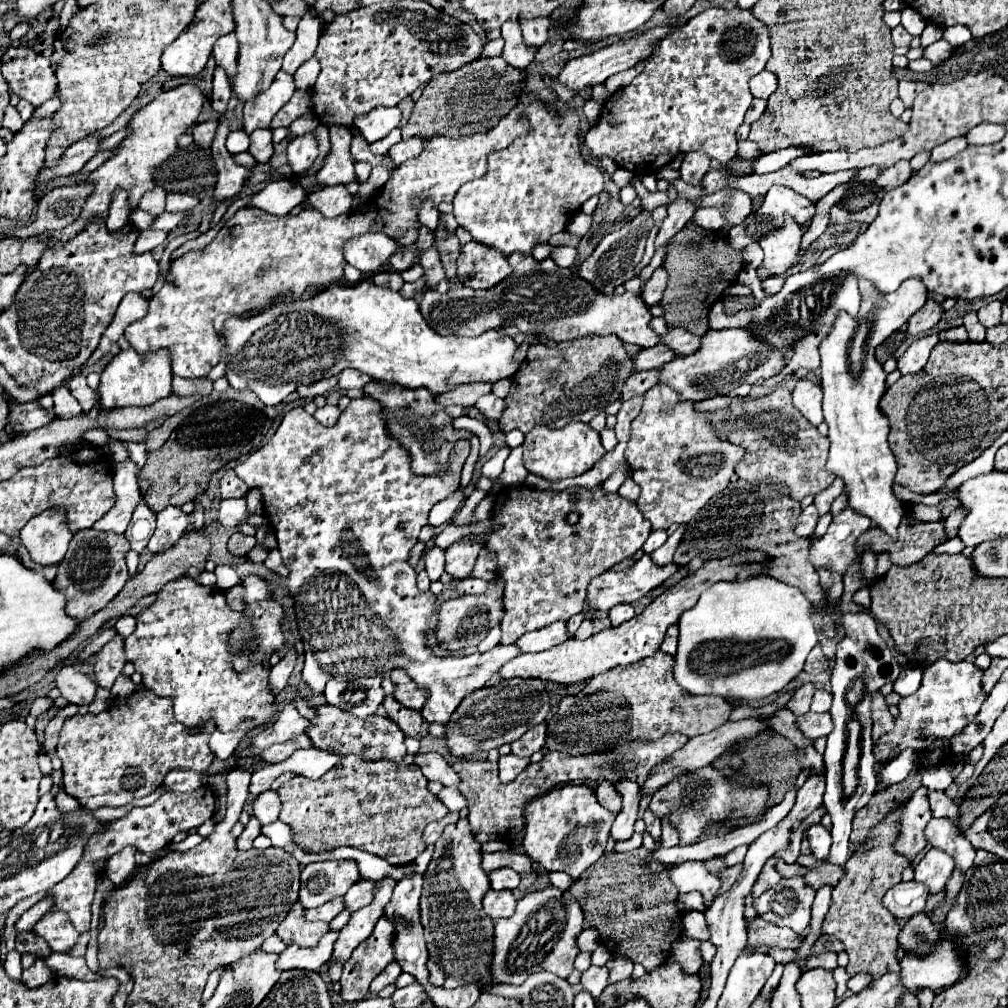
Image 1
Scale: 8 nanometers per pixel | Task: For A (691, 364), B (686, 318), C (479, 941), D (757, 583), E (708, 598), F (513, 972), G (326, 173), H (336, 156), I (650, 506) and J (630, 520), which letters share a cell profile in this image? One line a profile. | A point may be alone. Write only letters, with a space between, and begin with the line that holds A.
A
B
C
D E
F
G H
I
J

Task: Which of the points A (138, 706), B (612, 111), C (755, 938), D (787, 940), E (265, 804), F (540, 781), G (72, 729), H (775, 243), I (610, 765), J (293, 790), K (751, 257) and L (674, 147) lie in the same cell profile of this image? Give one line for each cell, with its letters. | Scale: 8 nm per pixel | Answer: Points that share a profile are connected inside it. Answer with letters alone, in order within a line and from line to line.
A G
B L
C D
E
F I
H
J
K

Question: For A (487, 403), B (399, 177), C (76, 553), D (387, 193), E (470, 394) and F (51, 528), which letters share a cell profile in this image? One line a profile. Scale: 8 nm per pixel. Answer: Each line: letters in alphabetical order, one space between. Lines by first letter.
A
B D
C
E
F

